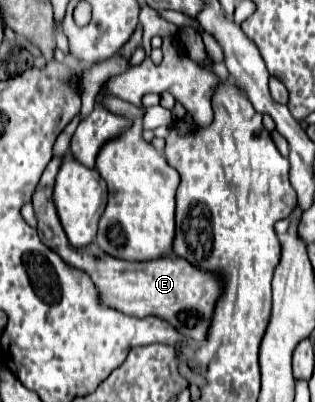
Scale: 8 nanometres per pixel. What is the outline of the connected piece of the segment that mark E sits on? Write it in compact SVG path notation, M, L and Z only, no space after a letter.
M80 113L70 121L70 125L60 133L56 145L54 145L54 155L52 161L48 163L32 205L36 211L36 219L38 219L38 235L40 239L54 249L68 265L86 271L94 285L100 291L102 303L108 307L116 307L118 311L126 313L126 315L134 315L134 317L146 317L146 315L156 315L164 321L168 321L170 325L174 325L182 335L194 339L196 343L206 343L206 333L210 329L210 321L214 317L214 305L218 303L218 297L222 297L222 289L224 289L224 279L218 273L210 273L204 269L198 269L196 265L188 263L182 257L162 257L156 261L146 261L146 263L130 263L130 261L120 261L114 259L110 255L106 255L104 251L98 249L98 245L88 245L88 247L72 247L62 223L58 221L58 211L54 209L54 201L52 201L52 191L54 191L54 177L58 175L58 169L62 167L64 161L64 153L68 153L68 145L70 139L76 131L80 123Z

